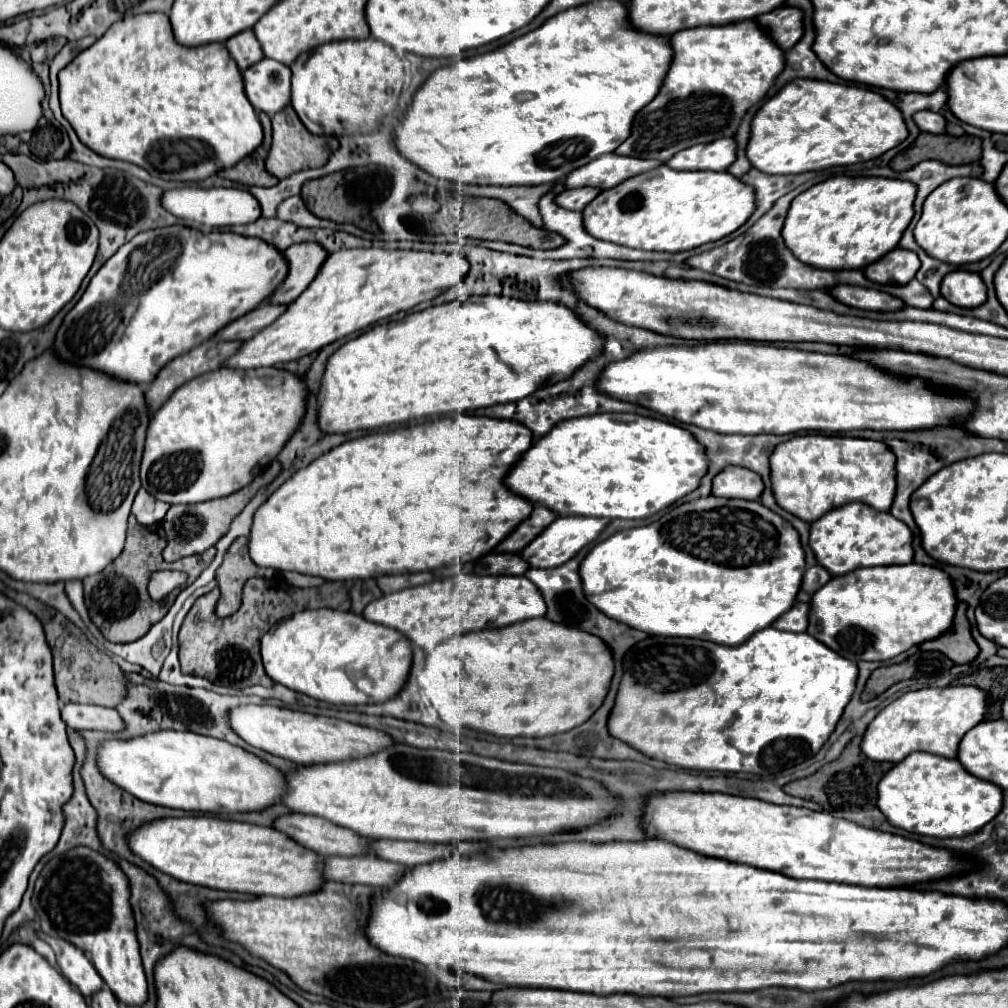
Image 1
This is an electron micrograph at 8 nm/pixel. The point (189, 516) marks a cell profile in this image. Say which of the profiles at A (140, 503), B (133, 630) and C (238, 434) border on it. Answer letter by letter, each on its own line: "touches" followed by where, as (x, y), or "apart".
A: touches (165, 514)
B: touches (182, 557)
C: touches (216, 498)

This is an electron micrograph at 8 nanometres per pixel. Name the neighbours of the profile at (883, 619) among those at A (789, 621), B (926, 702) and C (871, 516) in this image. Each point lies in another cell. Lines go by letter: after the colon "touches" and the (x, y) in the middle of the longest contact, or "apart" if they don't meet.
A: touches (807, 617)
B: apart
C: touches (872, 566)

